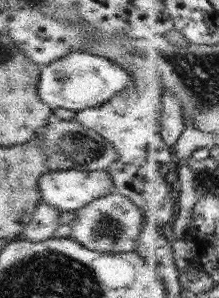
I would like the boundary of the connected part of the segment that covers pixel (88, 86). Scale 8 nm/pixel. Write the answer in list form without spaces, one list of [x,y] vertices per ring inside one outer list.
[[[74,51],[40,69],[38,94],[52,109],[67,108],[77,113],[107,102],[129,83],[133,83],[133,76],[122,66],[87,51]]]

